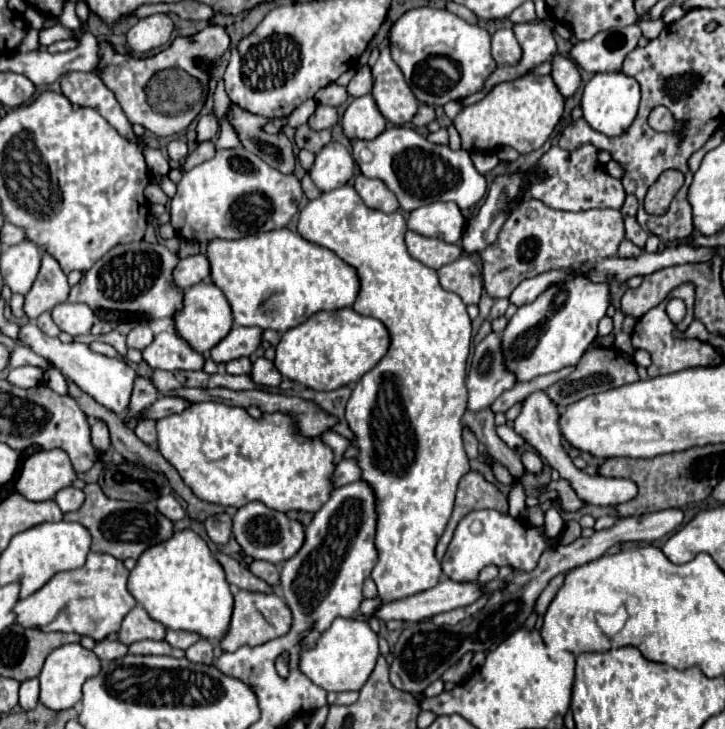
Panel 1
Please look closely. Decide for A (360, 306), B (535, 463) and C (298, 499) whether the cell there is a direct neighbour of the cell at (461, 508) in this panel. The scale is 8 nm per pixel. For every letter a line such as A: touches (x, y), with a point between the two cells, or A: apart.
A: touches (450, 515)
B: apart
C: apart

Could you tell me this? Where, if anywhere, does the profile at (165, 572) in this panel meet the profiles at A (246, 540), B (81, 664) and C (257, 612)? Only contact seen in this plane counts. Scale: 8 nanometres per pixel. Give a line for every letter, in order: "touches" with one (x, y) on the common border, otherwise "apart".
A: apart
B: apart
C: touches (230, 618)

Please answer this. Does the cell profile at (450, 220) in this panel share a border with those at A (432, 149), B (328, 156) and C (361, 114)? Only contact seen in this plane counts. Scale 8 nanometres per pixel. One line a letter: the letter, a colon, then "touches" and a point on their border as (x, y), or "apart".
A: touches (438, 201)
B: apart
C: apart

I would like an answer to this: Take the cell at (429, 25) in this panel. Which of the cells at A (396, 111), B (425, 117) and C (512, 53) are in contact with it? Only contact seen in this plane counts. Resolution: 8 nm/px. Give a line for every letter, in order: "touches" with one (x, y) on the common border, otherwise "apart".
A: touches (402, 74)
B: touches (427, 104)
C: touches (490, 50)

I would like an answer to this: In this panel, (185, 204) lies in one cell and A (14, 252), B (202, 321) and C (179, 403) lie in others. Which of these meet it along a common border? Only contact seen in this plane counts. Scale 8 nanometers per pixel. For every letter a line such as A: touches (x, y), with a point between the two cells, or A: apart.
A: apart
B: apart
C: apart

